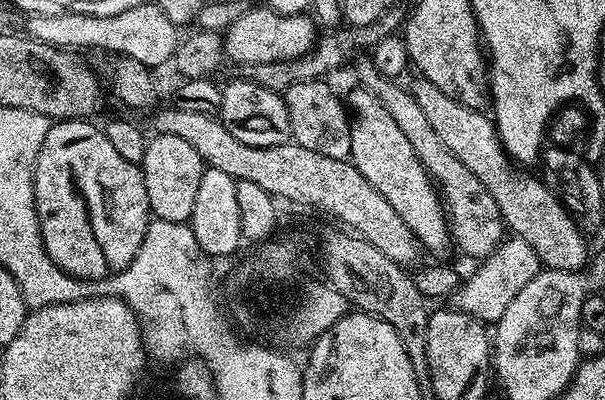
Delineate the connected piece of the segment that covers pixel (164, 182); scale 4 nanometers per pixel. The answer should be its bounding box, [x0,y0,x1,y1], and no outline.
[139,134,203,223]

